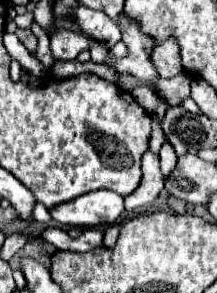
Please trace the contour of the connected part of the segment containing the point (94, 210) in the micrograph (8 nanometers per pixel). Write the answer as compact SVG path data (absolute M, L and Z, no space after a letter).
M97 190L55 206L49 212L59 224L67 226L111 226L123 212L123 196L111 190Z

